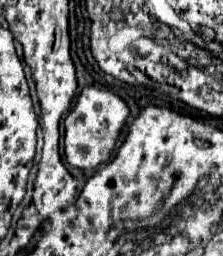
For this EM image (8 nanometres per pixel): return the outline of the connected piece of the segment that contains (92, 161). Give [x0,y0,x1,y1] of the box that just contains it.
[64,88,130,170]

